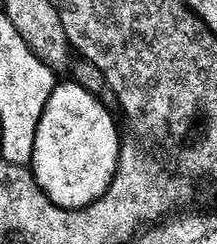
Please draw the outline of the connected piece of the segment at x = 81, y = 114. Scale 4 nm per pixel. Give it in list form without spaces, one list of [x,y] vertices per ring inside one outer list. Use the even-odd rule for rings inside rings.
[[[64,81],[58,84],[51,94],[51,98],[47,101],[46,110],[43,112],[42,119],[39,120],[38,131],[35,132],[35,146],[32,161],[32,171],[34,178],[39,188],[53,201],[56,205],[62,206],[66,210],[81,209],[84,206],[92,205],[94,201],[100,200],[106,192],[108,192],[110,185],[113,184],[114,177],[117,174],[118,160],[121,156],[123,139],[118,139],[118,126],[114,123],[114,118],[110,115],[110,110],[93,94],[90,90],[85,90],[82,86],[77,86],[74,82]]]

